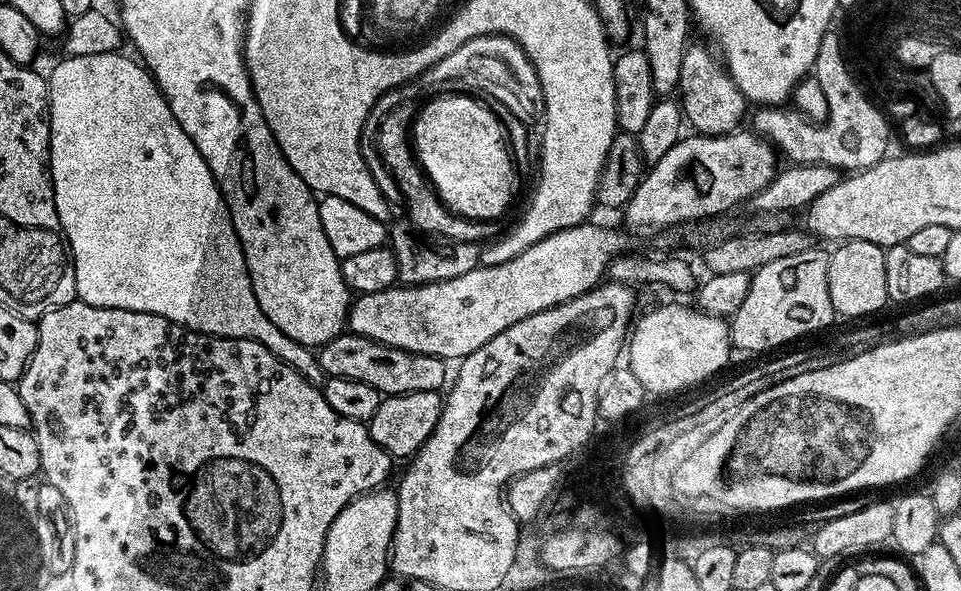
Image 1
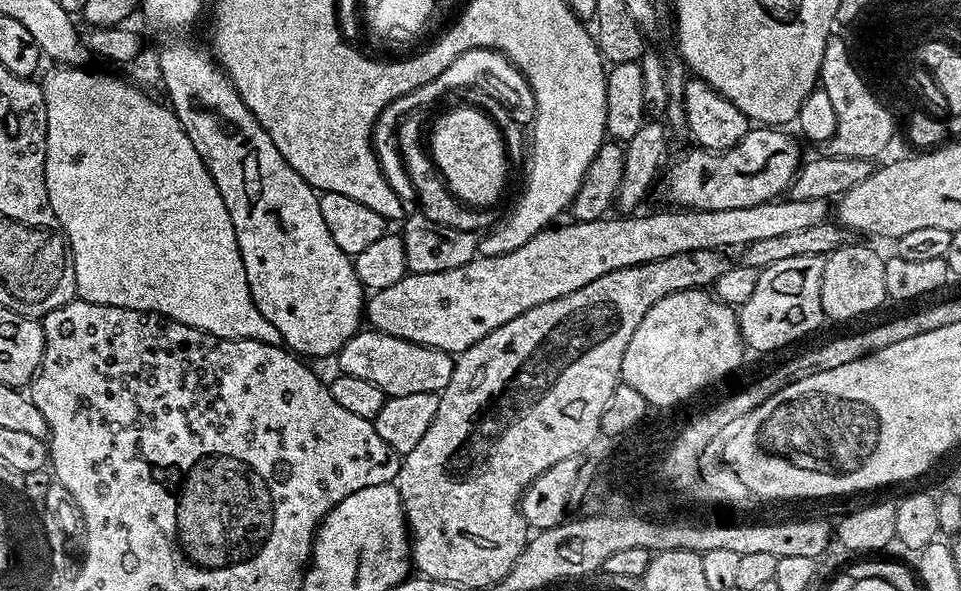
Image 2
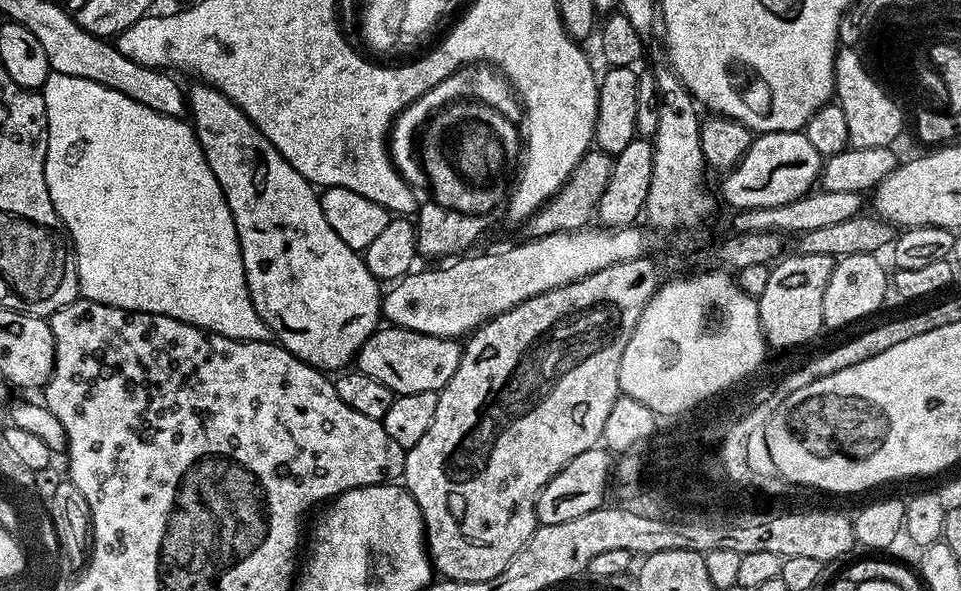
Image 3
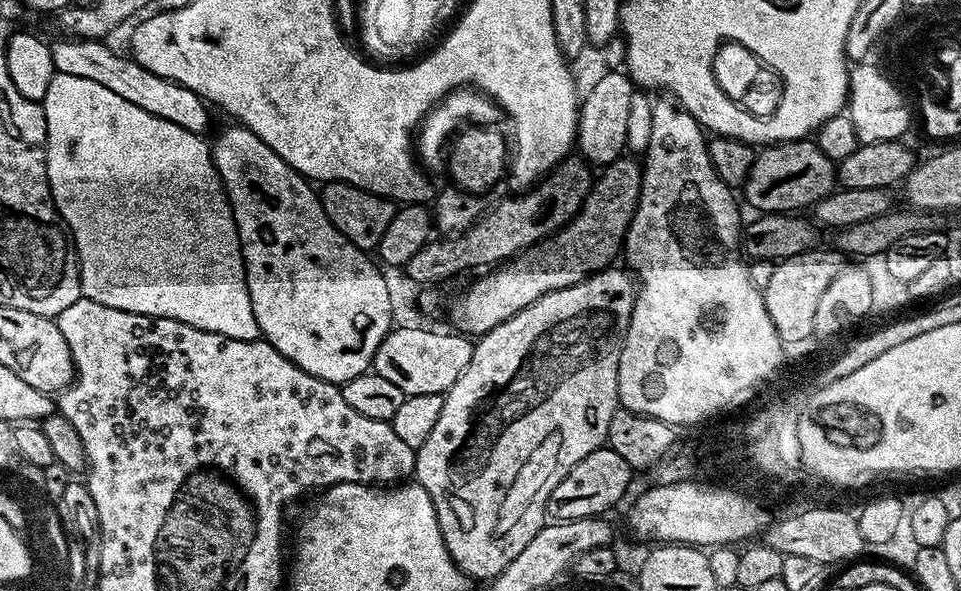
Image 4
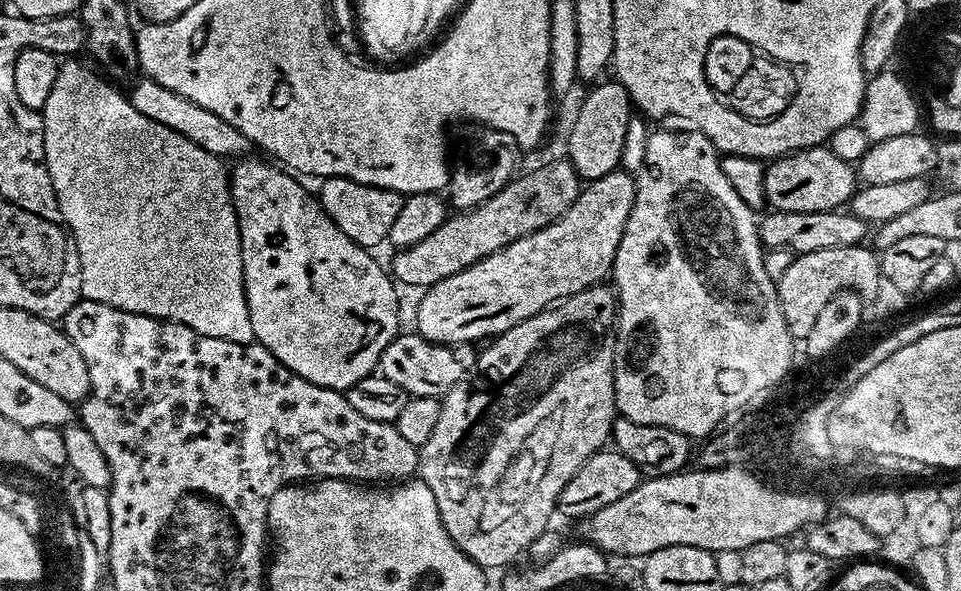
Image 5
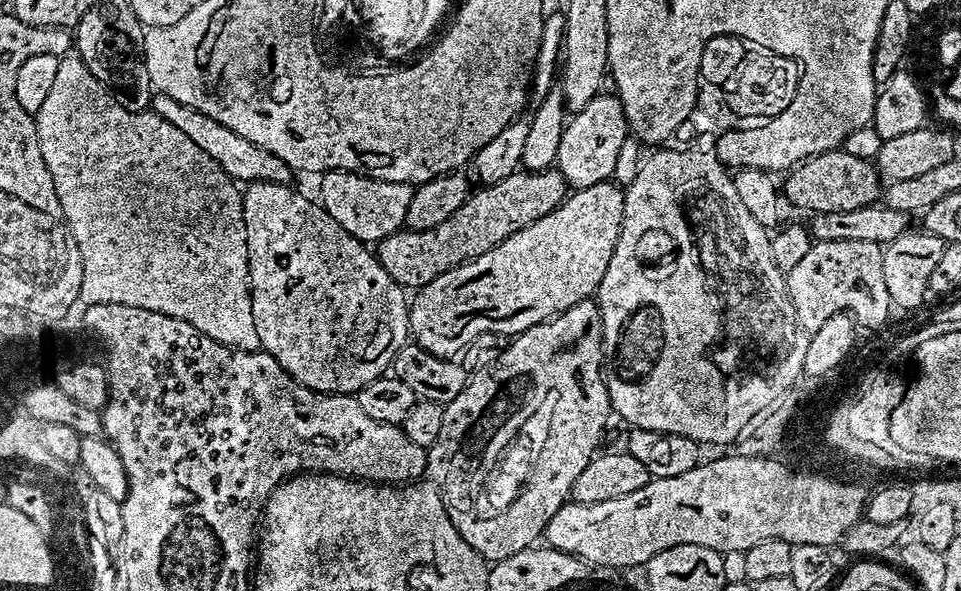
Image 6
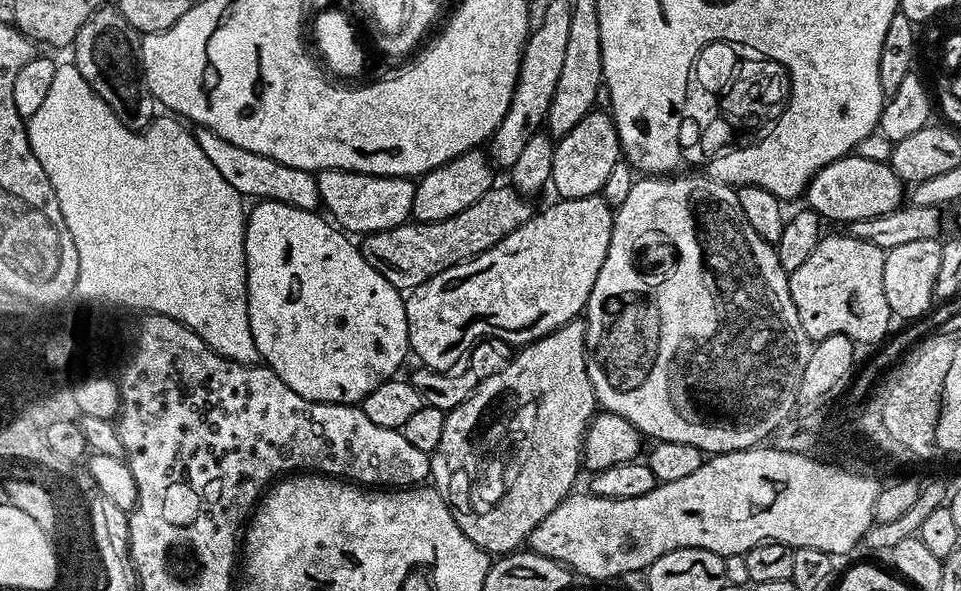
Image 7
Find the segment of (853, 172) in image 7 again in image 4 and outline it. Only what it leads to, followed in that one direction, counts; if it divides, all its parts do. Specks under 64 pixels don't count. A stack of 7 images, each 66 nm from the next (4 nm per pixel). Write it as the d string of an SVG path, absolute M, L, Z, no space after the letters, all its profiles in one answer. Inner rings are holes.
M811 139L788 140L785 144L769 144L757 155L744 183L742 195L748 204L760 214L769 212L795 213L811 209L818 201L831 195L838 184L838 172L834 161L822 154Z

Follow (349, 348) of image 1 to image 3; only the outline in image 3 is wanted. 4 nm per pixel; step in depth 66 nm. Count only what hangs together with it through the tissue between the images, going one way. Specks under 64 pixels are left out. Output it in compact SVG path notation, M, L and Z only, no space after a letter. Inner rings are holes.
M384 326L373 332L371 338L360 347L354 368L355 371L370 378L378 378L382 386L390 386L390 390L397 396L440 393L446 382L454 378L454 370L458 370L461 351L461 345L456 340L418 334L395 326Z

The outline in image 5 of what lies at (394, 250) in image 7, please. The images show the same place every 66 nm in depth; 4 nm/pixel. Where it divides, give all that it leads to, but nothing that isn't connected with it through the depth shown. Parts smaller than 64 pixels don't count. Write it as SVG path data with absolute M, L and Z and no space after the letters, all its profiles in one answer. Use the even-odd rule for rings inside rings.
M566 158L552 160L533 172L517 175L494 198L486 198L477 208L457 211L449 215L438 230L426 234L422 242L409 248L399 249L390 264L390 272L401 285L409 284L412 288L427 290L433 288L442 278L458 274L474 266L482 258L510 246L526 234L534 234L550 222L562 218L578 198L582 181Z

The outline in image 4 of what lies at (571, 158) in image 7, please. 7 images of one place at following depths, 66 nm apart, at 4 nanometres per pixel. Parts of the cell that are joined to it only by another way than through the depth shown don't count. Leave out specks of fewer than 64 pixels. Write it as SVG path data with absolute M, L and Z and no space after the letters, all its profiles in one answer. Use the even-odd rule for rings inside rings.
M608 70L592 84L588 93L583 93L580 105L580 121L576 127L575 147L593 166L607 166L625 155L626 126L630 115L630 98L634 91L632 77L624 70Z

